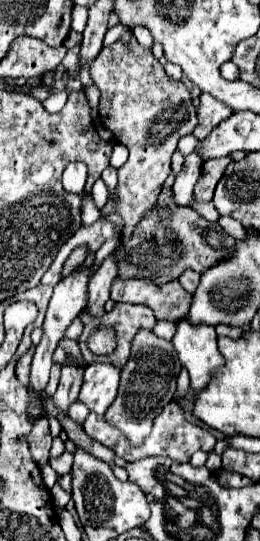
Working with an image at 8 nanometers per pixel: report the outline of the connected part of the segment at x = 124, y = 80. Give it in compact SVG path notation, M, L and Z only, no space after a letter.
M133 34L121 36L115 44L105 46L91 64L91 78L101 92L99 118L113 132L117 142L129 148L129 160L119 168L119 184L115 200L107 200L103 214L119 214L125 230L121 240L129 238L135 224L155 204L161 184L171 172L171 156L181 136L193 132L197 112L191 104L191 94L183 82L167 76L165 68L143 48Z

